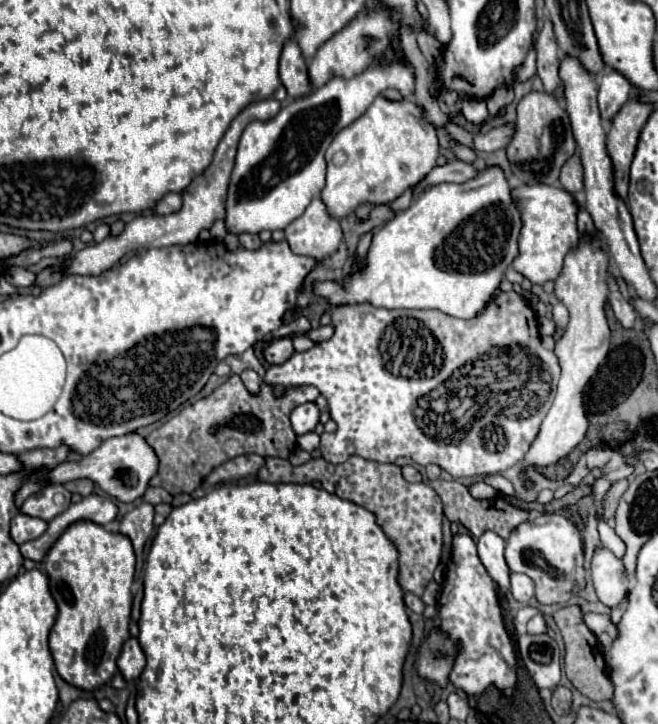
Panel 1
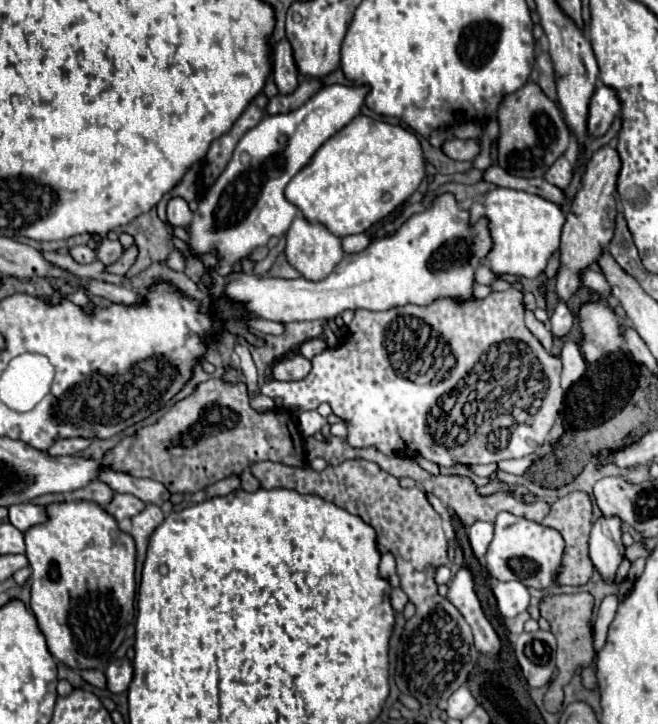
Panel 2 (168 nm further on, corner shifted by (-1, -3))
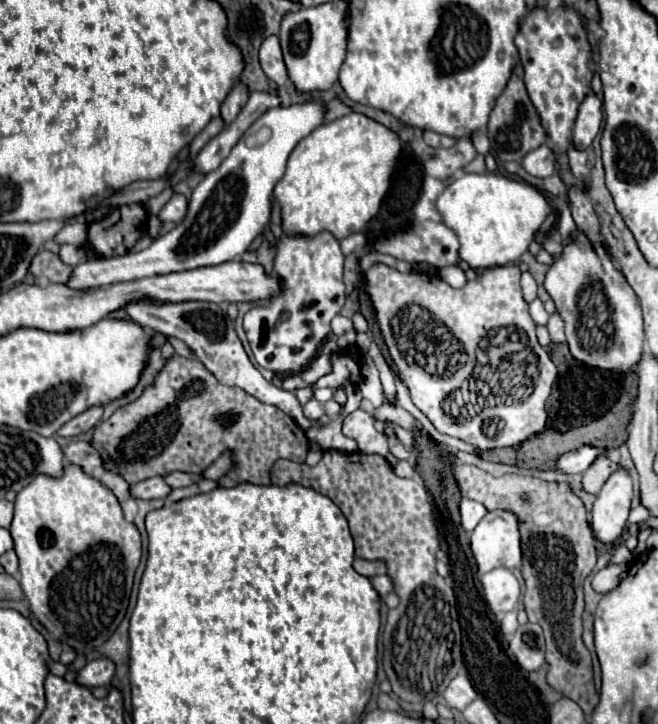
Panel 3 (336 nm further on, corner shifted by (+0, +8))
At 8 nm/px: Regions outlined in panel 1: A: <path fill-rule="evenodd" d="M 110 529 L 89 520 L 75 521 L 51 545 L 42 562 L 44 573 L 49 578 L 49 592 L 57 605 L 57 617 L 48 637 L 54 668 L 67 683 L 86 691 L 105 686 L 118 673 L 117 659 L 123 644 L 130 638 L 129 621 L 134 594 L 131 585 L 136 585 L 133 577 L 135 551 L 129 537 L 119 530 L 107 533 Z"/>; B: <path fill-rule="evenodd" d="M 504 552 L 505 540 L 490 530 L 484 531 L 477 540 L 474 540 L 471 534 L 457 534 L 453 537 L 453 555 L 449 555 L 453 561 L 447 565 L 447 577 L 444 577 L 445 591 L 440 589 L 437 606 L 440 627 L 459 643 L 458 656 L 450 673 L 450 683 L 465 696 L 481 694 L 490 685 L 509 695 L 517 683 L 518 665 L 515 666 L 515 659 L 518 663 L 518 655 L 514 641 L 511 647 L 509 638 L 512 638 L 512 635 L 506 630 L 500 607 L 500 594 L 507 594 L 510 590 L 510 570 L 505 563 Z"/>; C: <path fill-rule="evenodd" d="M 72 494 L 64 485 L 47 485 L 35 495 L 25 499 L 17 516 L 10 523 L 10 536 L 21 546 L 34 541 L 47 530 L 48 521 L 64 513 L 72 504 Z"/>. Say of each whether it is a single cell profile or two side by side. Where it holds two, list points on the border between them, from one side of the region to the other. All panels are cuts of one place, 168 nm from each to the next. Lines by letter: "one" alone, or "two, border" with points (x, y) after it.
A: one
B: two, border (476, 540), (478, 558), (500, 593)
C: two, border (19, 512), (42, 518), (47, 522)

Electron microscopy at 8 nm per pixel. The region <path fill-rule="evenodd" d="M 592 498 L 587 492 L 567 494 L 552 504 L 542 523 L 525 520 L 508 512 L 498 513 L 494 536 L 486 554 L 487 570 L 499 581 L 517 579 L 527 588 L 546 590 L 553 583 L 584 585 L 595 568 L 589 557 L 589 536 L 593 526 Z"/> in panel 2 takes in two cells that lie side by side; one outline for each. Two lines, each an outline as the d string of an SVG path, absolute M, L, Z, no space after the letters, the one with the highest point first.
M577 491L567 494L552 504L550 512L541 524L555 528L562 534L565 541L562 567L558 573L557 583L560 585L584 585L593 576L595 568L589 557L589 536L593 526L592 498L587 492Z
M500 512L494 522L494 536L486 554L485 567L489 574L499 581L517 579L527 588L546 590L557 581L564 551L564 538L555 528L548 528L546 525L513 516L508 512Z

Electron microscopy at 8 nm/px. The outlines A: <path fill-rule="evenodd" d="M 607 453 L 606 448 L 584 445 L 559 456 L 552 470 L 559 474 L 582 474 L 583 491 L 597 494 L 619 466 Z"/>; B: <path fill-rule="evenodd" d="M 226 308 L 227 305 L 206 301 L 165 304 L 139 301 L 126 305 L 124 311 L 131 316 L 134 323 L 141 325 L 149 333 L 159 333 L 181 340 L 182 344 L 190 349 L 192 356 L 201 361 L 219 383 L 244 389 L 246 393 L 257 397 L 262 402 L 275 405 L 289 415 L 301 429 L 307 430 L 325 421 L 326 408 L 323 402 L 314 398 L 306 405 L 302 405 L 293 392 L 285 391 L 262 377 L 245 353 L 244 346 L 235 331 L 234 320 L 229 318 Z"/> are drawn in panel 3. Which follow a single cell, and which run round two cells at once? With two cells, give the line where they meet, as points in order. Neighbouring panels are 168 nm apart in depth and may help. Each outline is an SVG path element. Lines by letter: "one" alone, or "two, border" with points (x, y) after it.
A: two, border (606, 454), (600, 453), (582, 474)
B: two, border (303, 405), (302, 412), (306, 416), (315, 420), (318, 419), (321, 422)

